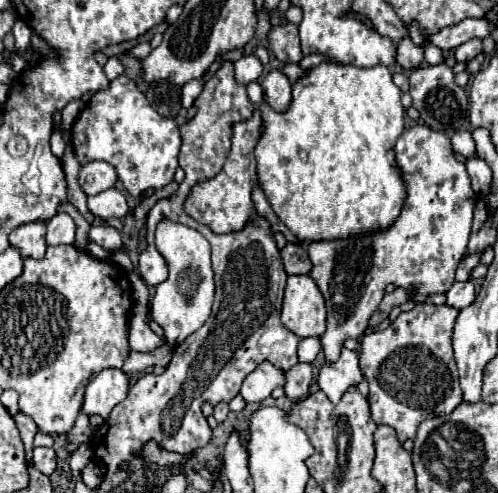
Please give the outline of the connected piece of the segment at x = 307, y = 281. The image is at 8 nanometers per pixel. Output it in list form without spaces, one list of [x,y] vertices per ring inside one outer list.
[[[288,276],[282,324],[300,338],[322,336],[326,330],[326,306],[310,276]]]

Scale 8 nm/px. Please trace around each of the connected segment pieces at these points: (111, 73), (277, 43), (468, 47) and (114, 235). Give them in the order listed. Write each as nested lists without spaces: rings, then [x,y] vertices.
[[[108,58],[108,62],[104,64],[102,70],[104,70],[104,74],[106,74],[108,80],[114,80],[116,76],[124,74],[124,66],[122,66],[122,62],[118,58]]]
[[[292,23],[279,25],[270,32],[270,50],[282,62],[300,62],[302,50],[298,26]]]
[[[472,38],[472,40],[468,40],[468,42],[464,42],[464,44],[460,44],[456,48],[456,60],[458,62],[470,62],[480,52],[482,52],[482,40],[480,38]]]
[[[92,226],[90,240],[96,242],[96,244],[100,244],[108,252],[116,252],[116,250],[122,248],[122,236],[112,226],[96,226],[96,228]]]

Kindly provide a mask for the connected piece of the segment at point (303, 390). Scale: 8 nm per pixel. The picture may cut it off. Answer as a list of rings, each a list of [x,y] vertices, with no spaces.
[[[296,362],[288,372],[286,372],[286,396],[292,400],[302,400],[308,396],[308,388],[310,388],[310,380],[312,380],[312,364],[308,362]]]

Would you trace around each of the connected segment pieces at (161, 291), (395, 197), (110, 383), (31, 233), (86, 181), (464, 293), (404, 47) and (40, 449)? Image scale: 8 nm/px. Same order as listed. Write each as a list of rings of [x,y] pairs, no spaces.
[[[164,218],[156,226],[156,248],[168,262],[170,276],[156,286],[156,294],[150,300],[150,312],[152,318],[164,328],[166,342],[170,346],[176,346],[180,344],[180,340],[196,332],[210,316],[210,308],[214,300],[210,242],[198,230]]]
[[[320,64],[310,70],[302,80],[294,84],[292,90],[292,104],[286,112],[272,110],[264,101],[262,88],[258,82],[247,85],[247,94],[250,101],[262,114],[262,136],[256,144],[256,160],[258,160],[258,182],[272,204],[272,210],[276,216],[286,224],[286,228],[300,240],[300,242],[320,242],[320,240],[340,240],[350,236],[362,236],[372,234],[378,230],[386,230],[394,224],[394,220],[400,216],[400,210],[406,200],[406,182],[402,178],[400,166],[394,156],[394,144],[404,132],[404,106],[400,104],[400,88],[392,82],[392,72],[386,66],[372,66],[372,68],[358,68],[358,66],[342,66],[342,64]]]
[[[104,368],[86,386],[82,410],[88,416],[100,414],[102,418],[106,418],[108,412],[128,396],[128,386],[130,386],[128,380],[130,376],[124,374],[120,368]]]
[[[44,222],[22,224],[16,230],[12,230],[10,244],[20,252],[22,258],[42,258],[46,252],[44,232],[46,232]]]
[[[94,160],[82,166],[80,170],[80,186],[88,196],[104,192],[116,184],[116,170],[102,160]]]
[[[454,282],[446,292],[446,304],[452,308],[466,308],[476,300],[476,290],[472,282]]]
[[[406,36],[396,44],[396,62],[404,70],[412,70],[424,62],[424,52],[422,52],[422,48],[414,46],[412,40]]]
[[[36,446],[34,448],[34,466],[44,472],[46,476],[50,476],[56,470],[56,454],[52,448],[44,448],[44,446]]]

